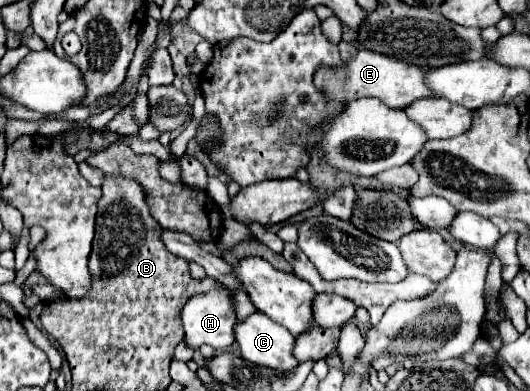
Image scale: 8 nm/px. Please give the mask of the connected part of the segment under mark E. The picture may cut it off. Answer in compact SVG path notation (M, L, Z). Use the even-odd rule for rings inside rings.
M359 50L343 68L319 68L315 74L315 84L331 98L341 100L357 100L365 96L373 96L383 100L391 108L407 108L421 98L439 98L425 82L427 70L415 64L407 64L403 60L395 60L373 50Z

